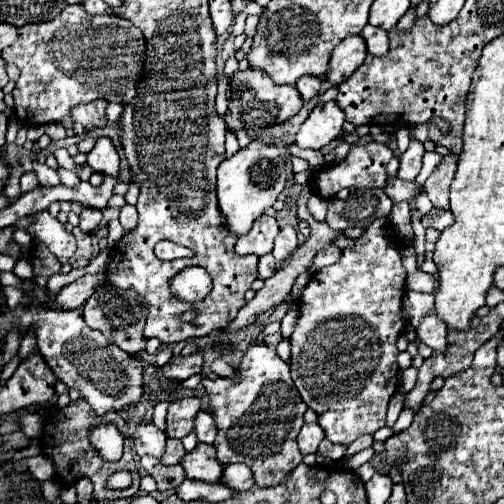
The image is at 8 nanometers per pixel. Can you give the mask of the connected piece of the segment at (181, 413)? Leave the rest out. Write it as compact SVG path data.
M187 396L181 400L173 400L167 412L167 436L183 438L193 430L195 416L201 410L199 396Z

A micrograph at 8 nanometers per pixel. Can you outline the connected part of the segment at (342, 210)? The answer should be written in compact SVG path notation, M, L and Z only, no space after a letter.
M363 190L351 194L347 200L331 198L327 210L327 224L335 230L347 230L353 226L367 228L379 218L387 218L393 200L383 190Z

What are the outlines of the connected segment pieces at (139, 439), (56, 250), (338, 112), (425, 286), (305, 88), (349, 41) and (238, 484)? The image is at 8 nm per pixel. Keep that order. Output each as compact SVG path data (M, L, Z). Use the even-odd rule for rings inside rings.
M153 422L149 424L139 424L135 432L135 452L139 456L153 456L161 458L165 452L165 432L161 432Z
M49 212L33 214L33 218L35 222L29 228L29 234L35 240L43 240L55 256L71 256L75 252L73 234L67 232L65 226L57 218L53 218Z
M335 102L319 104L301 124L301 130L295 136L295 144L299 148L319 150L343 132L343 124L345 124L343 110Z
M415 270L411 274L407 274L407 288L415 290L415 292L425 292L425 294L433 294L435 292L435 284L433 284L433 276L425 274L421 270Z
M303 76L303 78L299 78L299 80L295 82L295 88L299 90L299 94L301 94L303 100L311 100L313 96L319 94L319 90L321 90L321 80L315 80L313 76Z
M361 34L347 36L331 54L331 64L327 72L327 82L341 84L347 80L365 60L367 56L367 44Z
M227 464L223 470L223 480L227 482L227 486L231 486L239 492L245 492L255 484L253 474L247 468L247 464Z

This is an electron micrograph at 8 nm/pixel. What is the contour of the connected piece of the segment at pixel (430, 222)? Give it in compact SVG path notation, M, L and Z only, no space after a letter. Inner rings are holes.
M433 208L429 214L425 214L423 216L423 226L425 228L437 228L437 230L443 230L445 226L449 226L451 222L453 222L453 214L449 212L449 210L437 210L437 208Z

